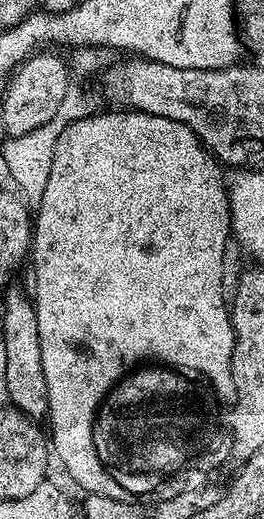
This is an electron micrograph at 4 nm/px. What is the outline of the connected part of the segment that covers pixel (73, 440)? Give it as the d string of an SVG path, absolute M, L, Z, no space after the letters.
M120 108L121 110L111 110L108 114L88 113L85 118L77 118L68 121L67 126L61 132L61 136L57 140L57 148L53 152L53 168L49 168L49 180L45 180L45 196L41 196L41 204L33 218L33 233L31 236L31 249L29 251L29 262L35 265L35 290L33 289L33 301L35 311L37 312L37 332L41 332L41 368L45 368L45 388L47 389L47 417L46 421L51 422L51 434L49 430L49 446L59 457L59 462L63 465L63 470L83 489L87 494L100 494L101 496L113 496L117 500L125 500L129 495L125 492L125 488L121 488L121 484L117 484L117 480L113 480L113 476L101 464L101 460L97 456L97 448L93 444L93 428L95 427L95 416L99 412L99 406L103 399L107 397L110 390L115 387L116 382L124 377L132 368L138 367L140 364L162 364L164 367L178 370L180 372L190 372L195 374L207 374L207 378L211 381L211 386L217 393L228 393L231 390L231 357L233 356L233 344L235 343L235 333L231 327L231 315L229 313L229 302L225 297L223 299L223 257L227 254L227 238L232 237L231 233L231 200L229 197L229 186L225 181L225 174L221 169L220 163L205 149L202 142L193 130L190 130L185 124L174 122L168 118L161 116L153 116L145 114L142 110L132 110L130 108Z

